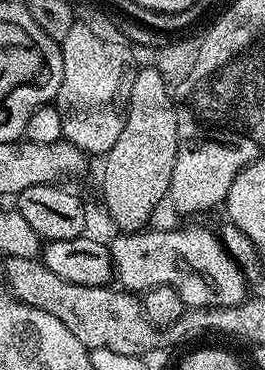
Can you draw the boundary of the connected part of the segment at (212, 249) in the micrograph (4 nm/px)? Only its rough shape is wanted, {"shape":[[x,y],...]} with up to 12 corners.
{"shape":[[200,227],[120,233],[114,279],[170,285],[185,308],[229,307],[245,272]]}

